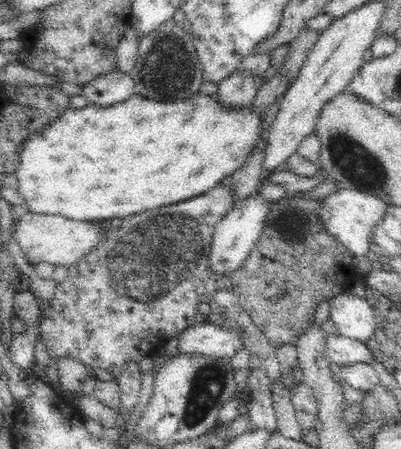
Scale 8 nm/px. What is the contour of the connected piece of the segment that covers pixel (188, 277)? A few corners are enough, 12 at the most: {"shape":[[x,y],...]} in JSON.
{"shape":[[222,182],[97,221],[42,308],[51,358],[118,378],[220,288]]}

